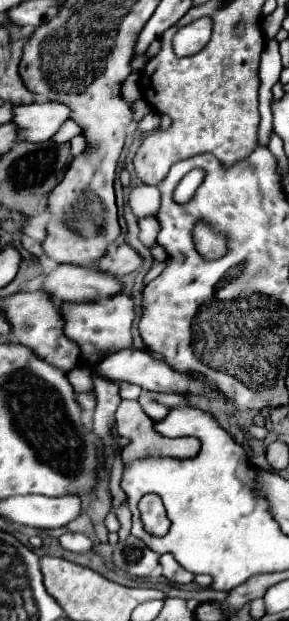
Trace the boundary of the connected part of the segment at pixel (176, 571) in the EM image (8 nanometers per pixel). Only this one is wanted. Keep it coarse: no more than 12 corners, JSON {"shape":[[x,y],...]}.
{"shape":[[163,554],[159,564],[163,576],[175,584],[193,582],[195,574],[181,568],[171,554]]}

